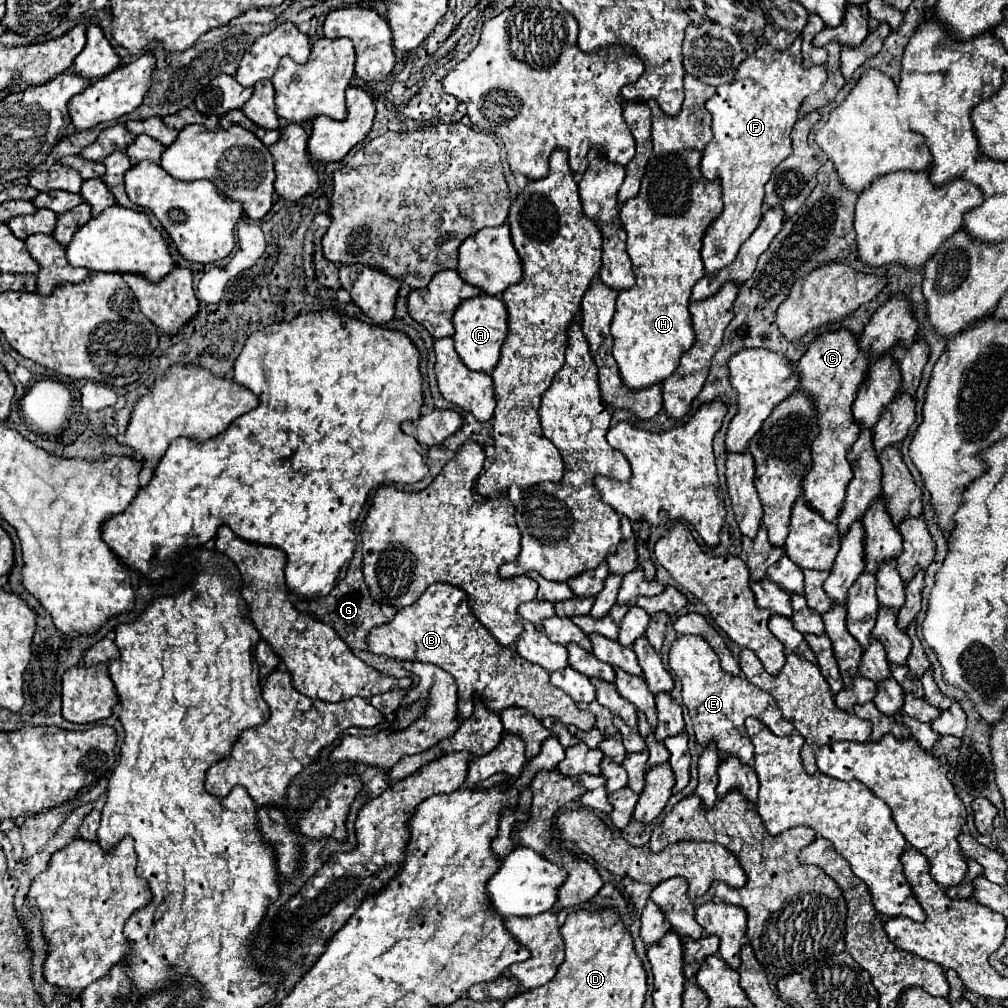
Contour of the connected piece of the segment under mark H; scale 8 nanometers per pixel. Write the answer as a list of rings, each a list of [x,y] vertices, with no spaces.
[[[701,151],[651,157],[639,193],[625,201],[619,211],[637,279],[631,289],[619,291],[611,335],[615,341],[613,357],[629,389],[643,389],[665,381],[695,341],[687,305],[693,285],[705,275],[701,261],[705,229],[723,209],[719,181],[705,179],[699,163]]]

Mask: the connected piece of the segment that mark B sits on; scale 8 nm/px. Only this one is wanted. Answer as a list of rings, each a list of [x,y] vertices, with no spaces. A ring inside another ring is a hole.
[[[449,583],[429,585],[411,607],[397,611],[391,621],[375,627],[367,635],[367,649],[399,661],[425,661],[443,667],[459,685],[459,715],[463,719],[471,717],[473,693],[477,693],[495,713],[507,707],[523,707],[537,719],[555,717],[583,731],[595,727],[595,715],[581,711],[565,691],[553,687],[543,667],[521,659],[515,649],[499,645],[491,631],[473,615],[467,593]]]

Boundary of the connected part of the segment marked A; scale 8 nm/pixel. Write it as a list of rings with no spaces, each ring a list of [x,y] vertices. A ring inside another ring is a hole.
[[[481,293],[477,297],[467,299],[463,305],[459,305],[453,313],[453,327],[455,327],[455,349],[461,357],[461,361],[471,371],[483,371],[491,373],[493,367],[499,361],[501,345],[507,337],[507,309],[501,297],[493,297],[487,293]]]

